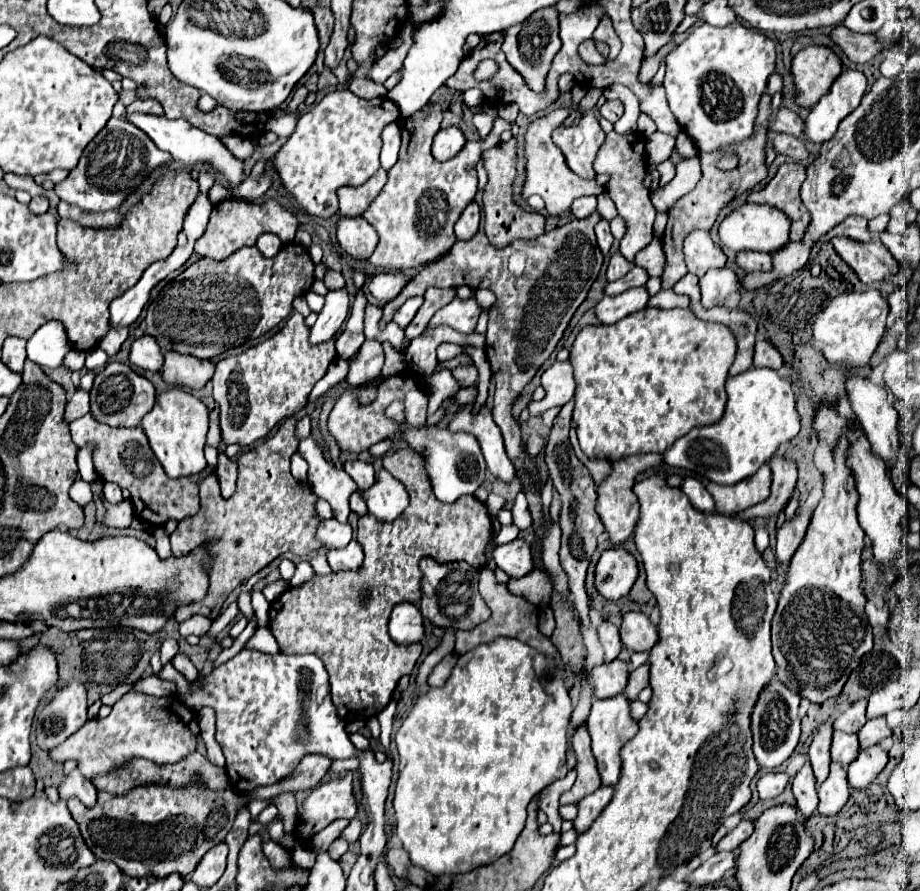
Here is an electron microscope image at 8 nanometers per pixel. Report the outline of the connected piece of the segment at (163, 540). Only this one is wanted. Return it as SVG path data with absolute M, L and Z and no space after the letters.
M154 528L154 536L156 536L156 554L160 560L166 560L172 556L170 552L170 540L164 534L164 528Z

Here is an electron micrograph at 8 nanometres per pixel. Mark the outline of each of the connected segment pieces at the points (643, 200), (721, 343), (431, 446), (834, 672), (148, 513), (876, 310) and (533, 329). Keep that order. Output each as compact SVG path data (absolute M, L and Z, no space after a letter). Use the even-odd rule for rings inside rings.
M616 132L606 134L606 140L600 146L594 160L594 170L598 174L610 174L608 194L614 200L618 214L628 224L628 230L624 238L620 240L620 254L628 262L634 262L634 256L652 242L652 224L654 224L656 210L648 198L648 190L642 186L642 178L646 174L644 162L646 162L646 138L638 132L636 134L616 134Z
M644 308L612 326L586 326L570 352L578 384L572 420L578 424L576 432L582 452L606 460L648 452L660 454L688 430L718 422L726 406L724 382L734 354L736 340L732 332L718 322L698 320L688 308Z
M402 400L392 402L386 408L384 416L388 420L396 422L398 438L404 440L418 456L422 456L426 476L428 476L430 486L432 486L432 490L434 490L434 494L440 502L452 504L464 494L474 494L476 488L484 482L486 462L484 462L480 446L478 446L478 442L472 434L468 434L468 432L450 432L448 426L444 426L444 428L440 428L440 426L414 428L410 424L406 424L406 420L404 420L404 402Z
M840 440L838 448L834 450L834 470L824 476L824 500L820 500L818 508L814 510L806 536L790 560L784 588L778 600L778 610L772 620L772 648L776 660L776 676L784 686L798 692L802 698L808 698L812 704L822 704L824 700L838 696L850 672L858 668L860 658L872 650L872 628L864 614L866 596L860 588L862 582L860 554L864 548L866 534L858 524L856 514L858 494L852 482L852 474L846 468L846 454L848 454L846 442Z
M90 414L76 418L70 422L72 438L78 446L84 446L84 442L96 442L96 470L102 480L114 482L120 488L128 490L134 498L132 504L136 508L136 516L140 520L152 522L154 526L166 526L168 520L182 522L198 512L198 486L190 478L168 478L164 474L164 468L152 454L146 434L142 428L110 428L100 422L96 422Z
M878 290L866 292L848 292L836 298L830 298L828 304L820 310L820 314L812 322L814 340L820 342L822 354L830 364L836 366L864 366L872 358L882 334L886 332L886 316L888 302L880 296Z
M598 212L590 214L584 220L572 220L566 226L554 228L552 232L544 232L536 240L514 240L504 248L494 248L486 234L480 230L474 238L466 242L456 242L452 250L438 262L428 264L416 278L412 278L404 290L390 300L382 310L382 326L390 322L394 310L406 302L406 298L422 296L430 286L438 288L458 288L470 286L472 290L488 288L496 294L498 304L492 310L486 332L486 356L492 368L492 376L496 382L494 394L494 420L504 436L504 446L510 462L516 468L516 476L520 478L522 492L528 500L528 510L532 516L534 540L538 542L538 550L542 552L542 536L544 536L544 512L542 500L538 492L538 470L536 464L526 456L522 448L520 424L512 416L512 406L522 394L524 386L532 380L538 368L548 360L554 352L556 344L562 340L564 330L568 328L574 312L584 302L592 282L596 280L604 256L596 246L594 226L602 216ZM512 254L516 258L524 258L524 272L516 272L516 262L512 262Z

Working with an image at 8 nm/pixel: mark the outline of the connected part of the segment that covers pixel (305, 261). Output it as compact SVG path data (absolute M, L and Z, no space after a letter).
M284 244L274 258L264 258L258 248L244 248L222 262L200 258L180 276L170 280L158 298L148 306L146 318L140 322L144 334L156 338L162 350L190 354L202 360L212 360L222 352L242 346L248 340L260 338L270 332L278 322L292 314L292 300L310 290L314 282L314 262L302 244Z

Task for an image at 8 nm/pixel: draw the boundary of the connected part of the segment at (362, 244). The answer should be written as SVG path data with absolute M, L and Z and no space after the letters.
M340 218L336 224L336 238L344 252L358 260L368 260L372 250L376 248L378 234L372 226L362 218Z

